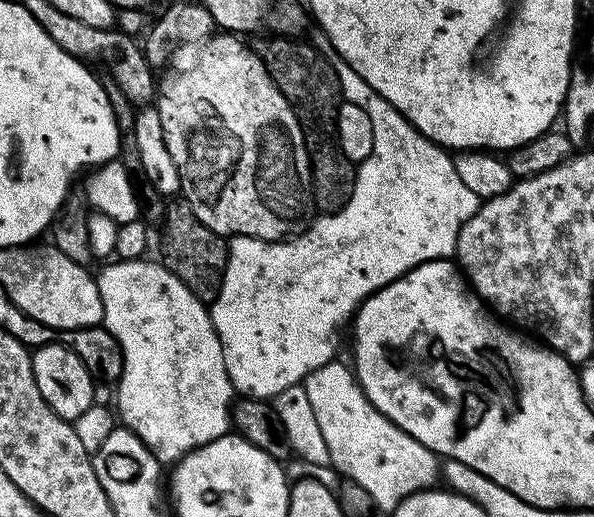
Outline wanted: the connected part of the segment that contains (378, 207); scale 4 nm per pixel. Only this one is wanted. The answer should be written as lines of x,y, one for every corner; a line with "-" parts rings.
334,58
333,68
339,77
342,96
348,102
359,105
359,109
363,109
363,113
367,113
367,118
371,120
371,129
375,132
373,152
357,167
357,180
353,186
351,197
340,209
332,213
321,213
321,216
318,214
304,231
288,239
270,241
256,239
250,235
232,236
227,243
225,274
221,276
221,288
217,291
216,299
211,303
215,333
218,334
222,349
225,351
224,363
230,381
234,385
234,392
251,399
273,401
289,386
300,384
312,370
333,361
335,359
333,338
337,335
337,327
343,326
344,323
346,326
363,300
368,295
375,294
380,287
386,287
387,284
393,283
400,275
405,275
427,259
450,258
451,253
457,250
458,230
477,212
479,206
477,195
471,193
471,189
467,189
467,185
463,185
463,181
459,178
459,173
453,164
454,156
446,148
439,146
438,143
432,143
427,137
423,137
423,133
419,133
412,127
407,121
407,117
403,117
403,113
399,113
399,109
395,109
386,99
379,97
379,93
375,93
375,89
371,89
371,85
367,85
367,81
363,81
363,77
359,77
359,73
355,73
355,69
346,59

